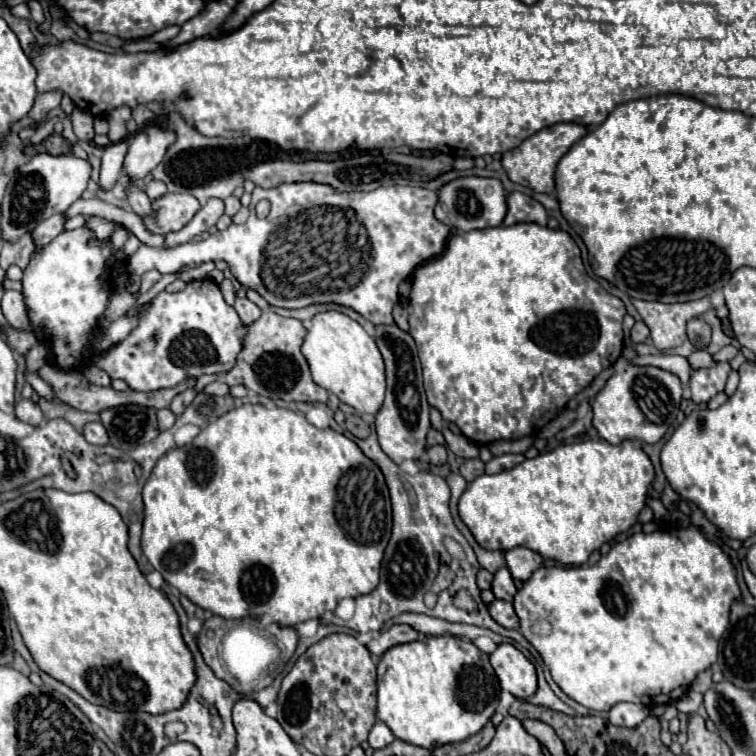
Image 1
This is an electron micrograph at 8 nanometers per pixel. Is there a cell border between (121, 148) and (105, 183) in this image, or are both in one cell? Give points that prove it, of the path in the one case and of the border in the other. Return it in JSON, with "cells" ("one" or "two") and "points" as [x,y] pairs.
{"cells":"one","points":[[117,164]]}

